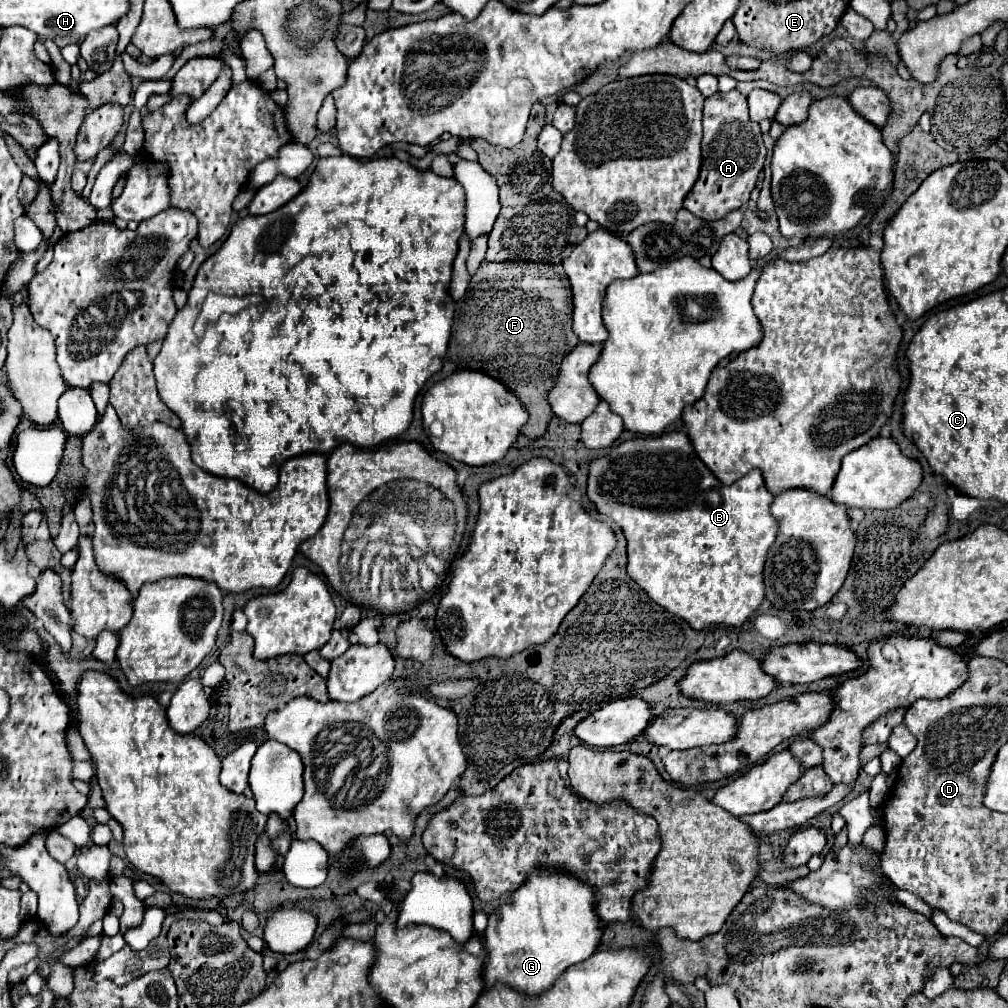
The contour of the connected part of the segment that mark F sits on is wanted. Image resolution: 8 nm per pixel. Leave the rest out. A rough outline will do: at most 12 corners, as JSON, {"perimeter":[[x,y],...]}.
{"perimeter":[[484,260],[456,302],[448,360],[546,394],[572,332],[562,264]]}

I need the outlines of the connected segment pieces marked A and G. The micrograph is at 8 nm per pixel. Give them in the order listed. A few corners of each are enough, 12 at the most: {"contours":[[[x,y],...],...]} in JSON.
{"contours":[[[746,96],[704,104],[702,170],[684,208],[704,220],[748,202],[766,146]],[[538,870],[488,916],[482,984],[546,992],[590,958],[594,894]]]}

